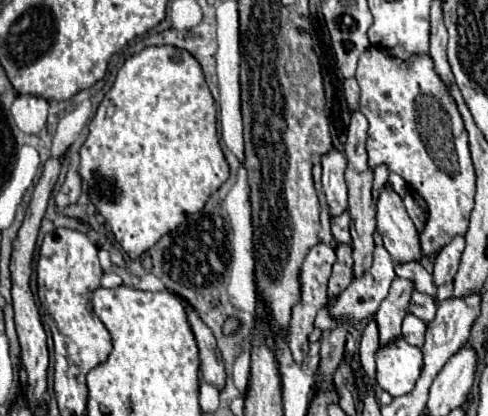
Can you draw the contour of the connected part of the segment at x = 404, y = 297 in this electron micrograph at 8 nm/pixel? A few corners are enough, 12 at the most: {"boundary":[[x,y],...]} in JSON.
{"boundary":[[395,279],[375,319],[379,345],[401,337],[413,283]]}

